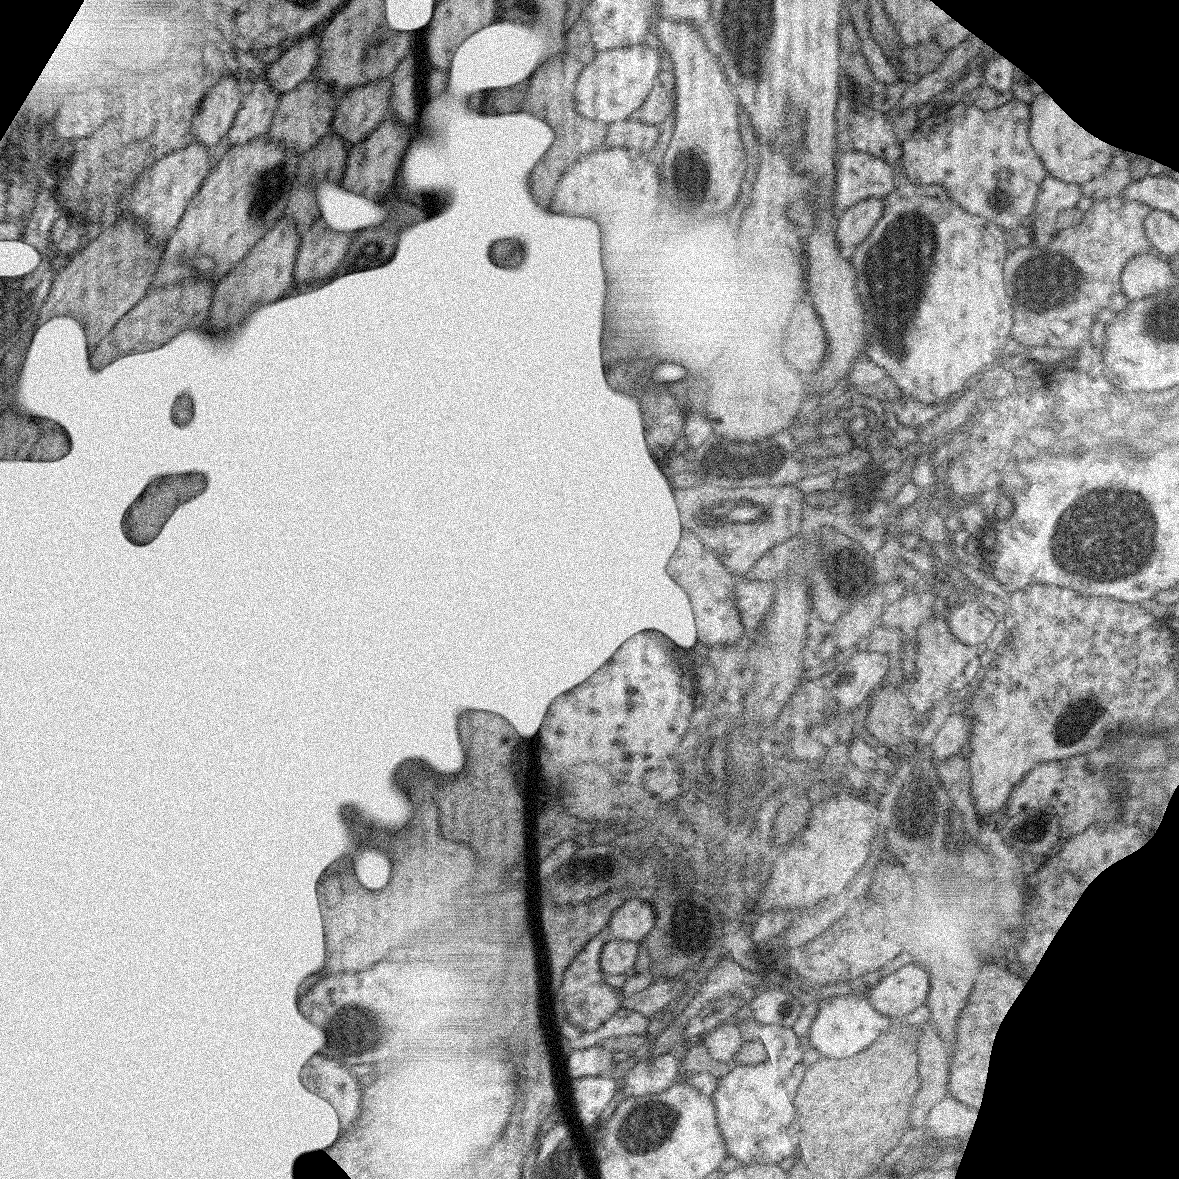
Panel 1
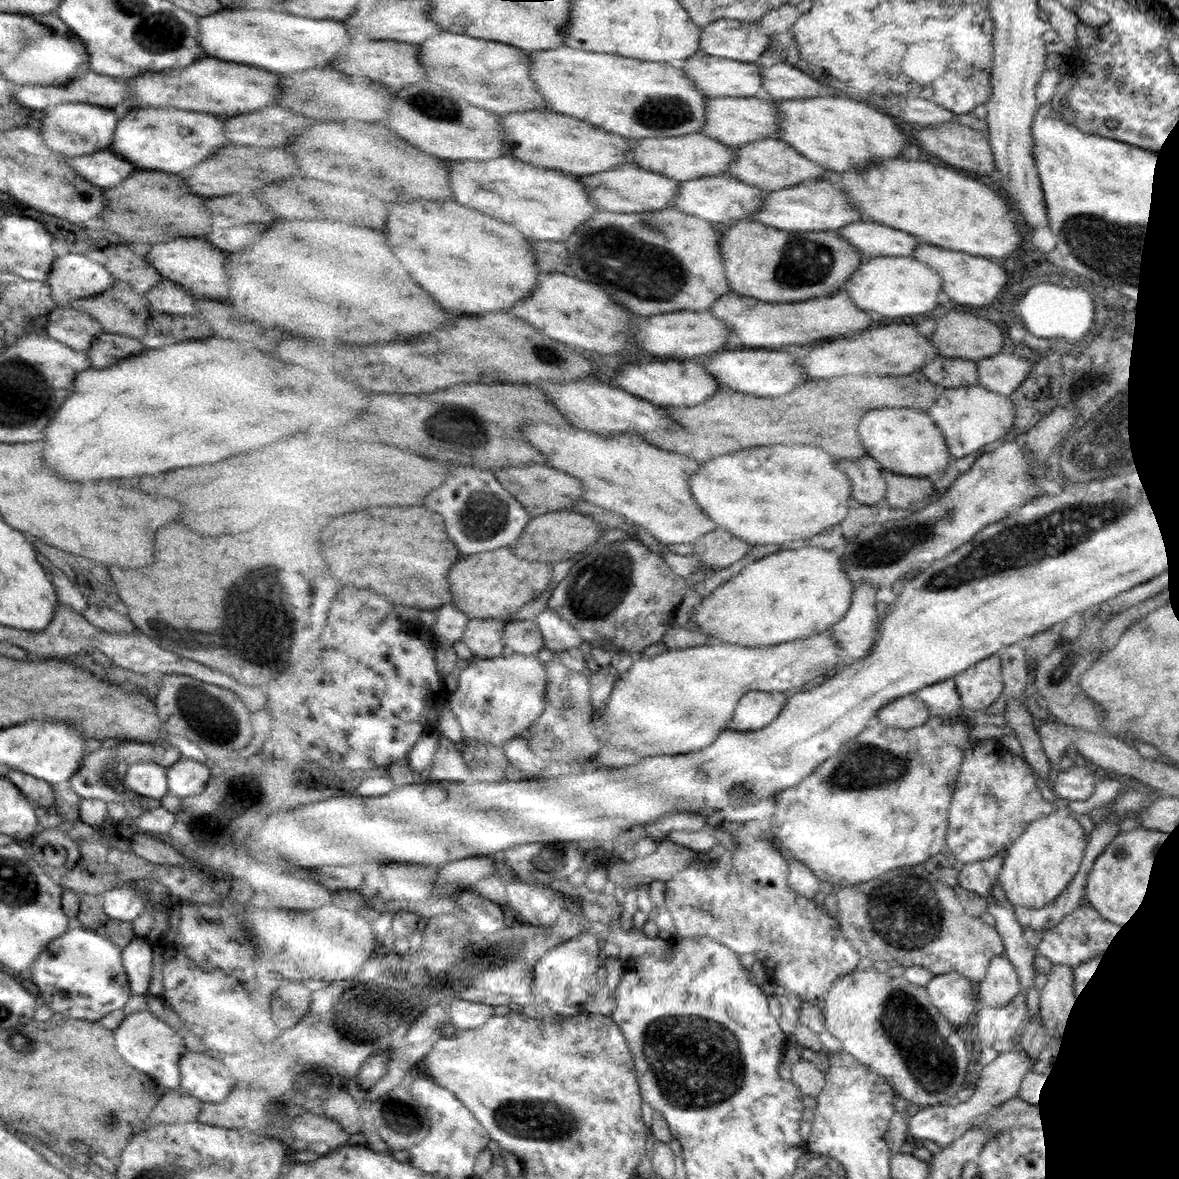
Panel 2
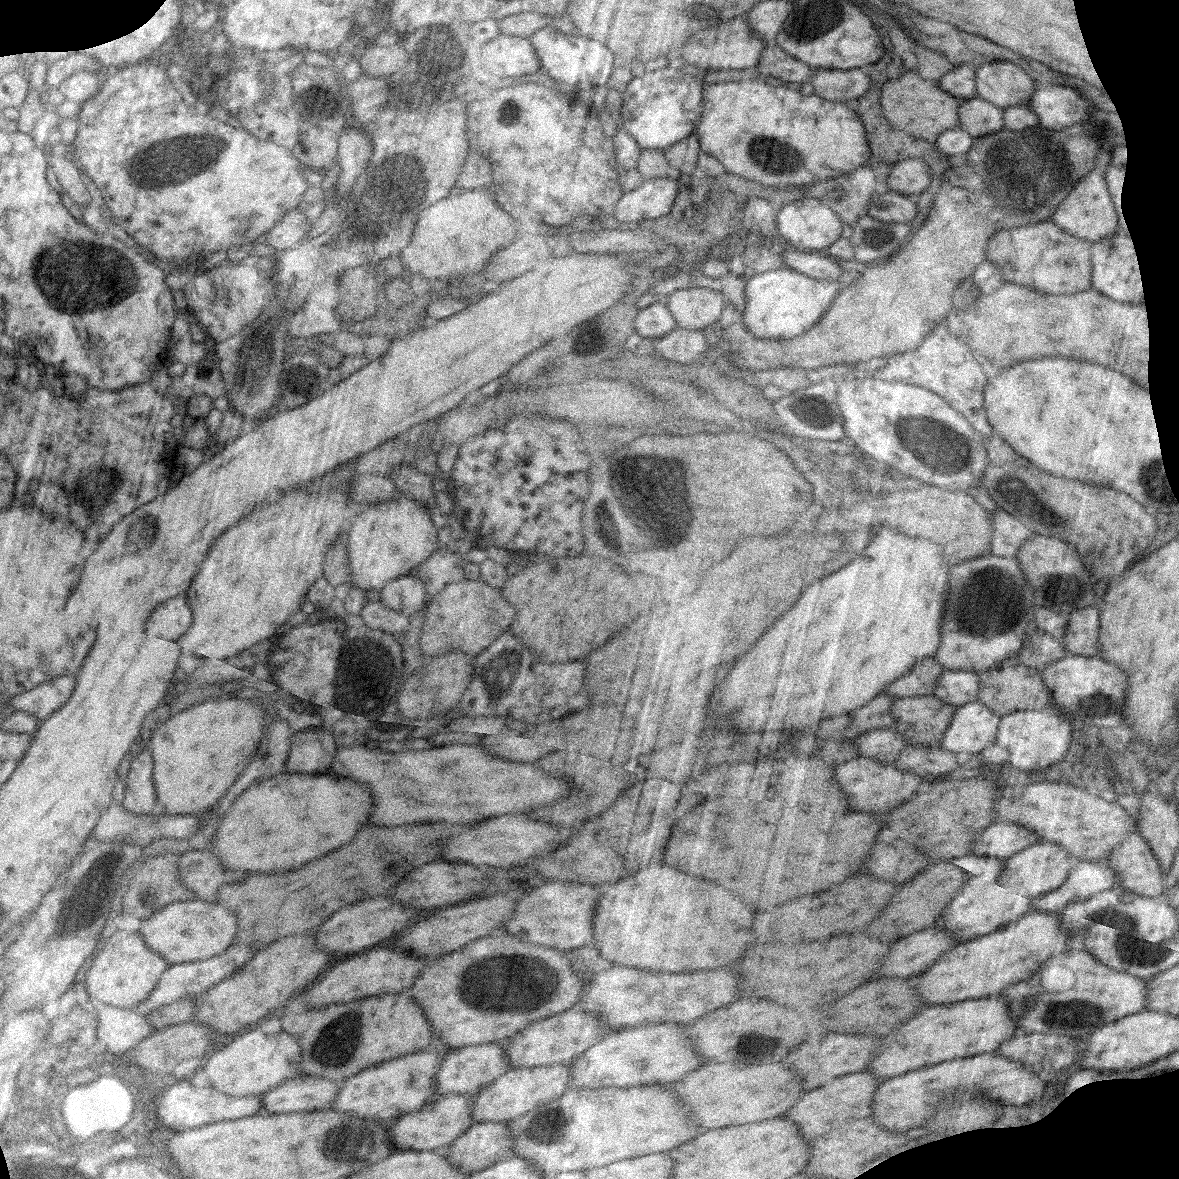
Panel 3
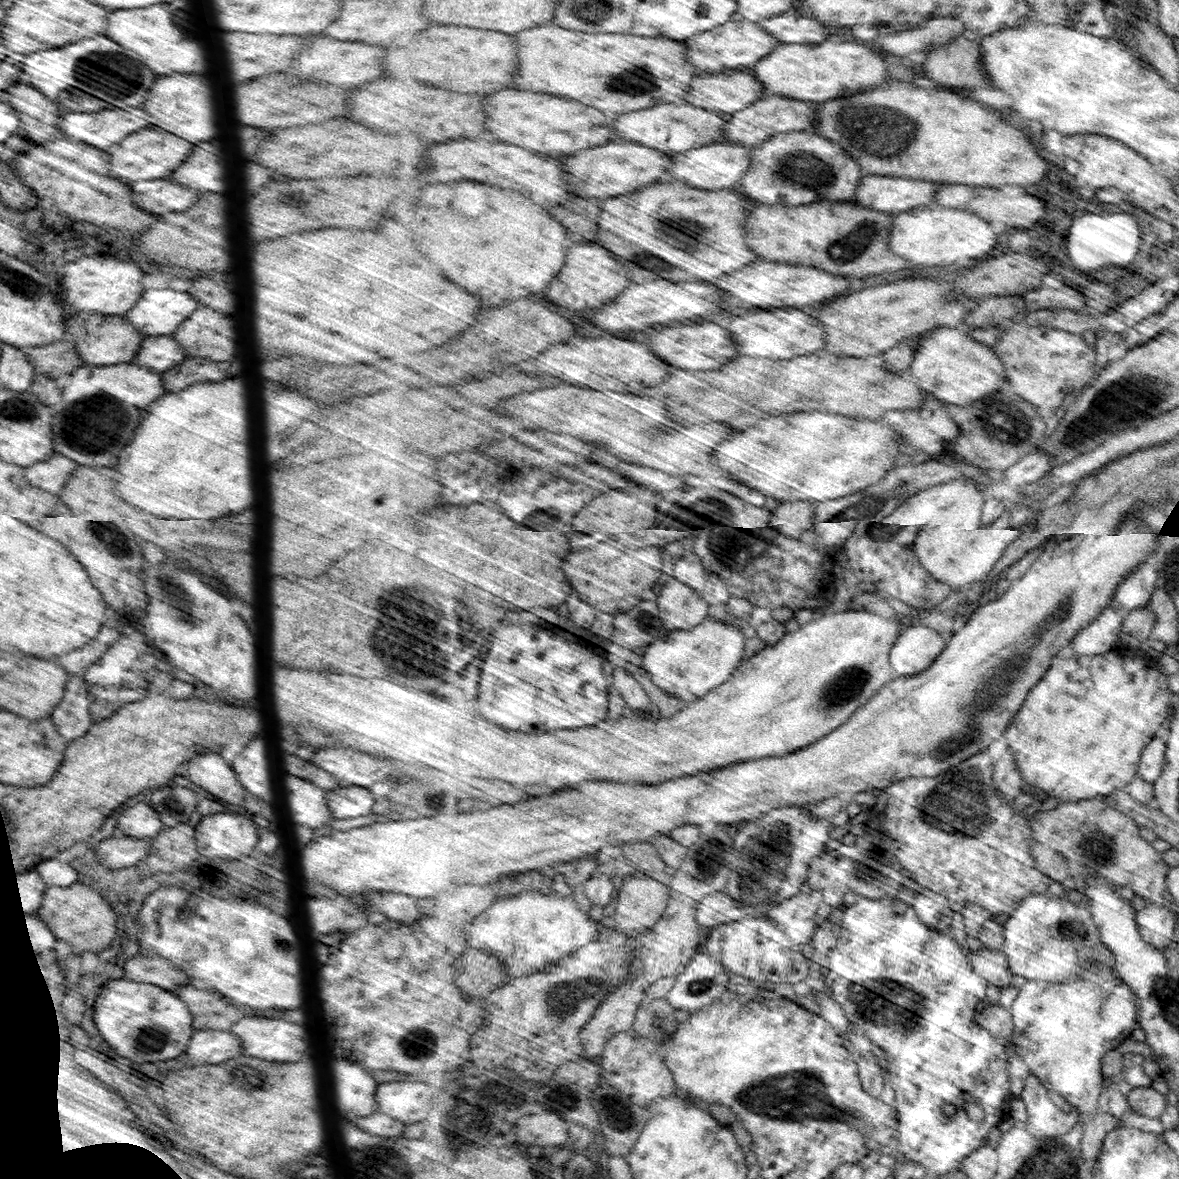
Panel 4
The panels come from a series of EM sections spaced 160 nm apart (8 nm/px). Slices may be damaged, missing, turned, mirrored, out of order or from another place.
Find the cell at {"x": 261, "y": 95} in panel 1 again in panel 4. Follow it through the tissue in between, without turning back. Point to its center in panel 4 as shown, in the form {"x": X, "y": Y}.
{"x": 739, "y": 45}

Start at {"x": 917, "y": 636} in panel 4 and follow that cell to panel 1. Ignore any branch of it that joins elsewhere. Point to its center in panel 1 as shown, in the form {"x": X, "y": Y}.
{"x": 806, "y": 345}

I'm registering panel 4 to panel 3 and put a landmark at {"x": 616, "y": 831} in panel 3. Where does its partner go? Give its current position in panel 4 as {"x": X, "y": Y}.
{"x": 529, "y": 346}

